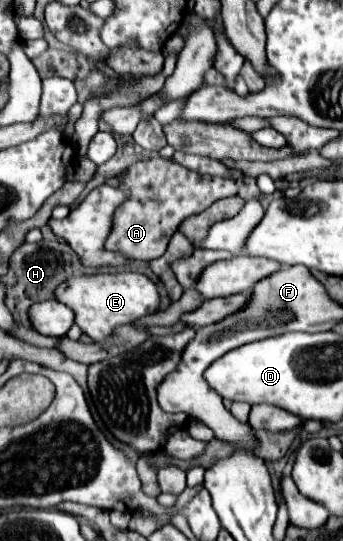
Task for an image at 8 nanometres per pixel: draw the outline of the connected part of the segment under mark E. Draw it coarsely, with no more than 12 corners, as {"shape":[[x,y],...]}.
{"shape":[[134,272],[72,276],[56,300],[94,342],[158,312]]}

